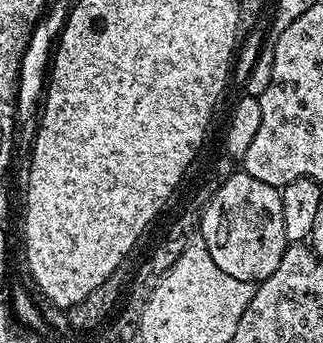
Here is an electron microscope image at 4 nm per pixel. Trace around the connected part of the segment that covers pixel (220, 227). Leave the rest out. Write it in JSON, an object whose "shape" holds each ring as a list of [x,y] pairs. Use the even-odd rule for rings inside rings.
{"shape":[[[237,170],[233,176],[217,186],[217,192],[201,213],[199,234],[205,239],[205,248],[215,258],[215,266],[231,278],[260,282],[275,274],[275,266],[283,258],[287,247],[283,224],[283,202],[278,189],[267,182],[259,182],[259,178],[251,178],[244,170]]]}

